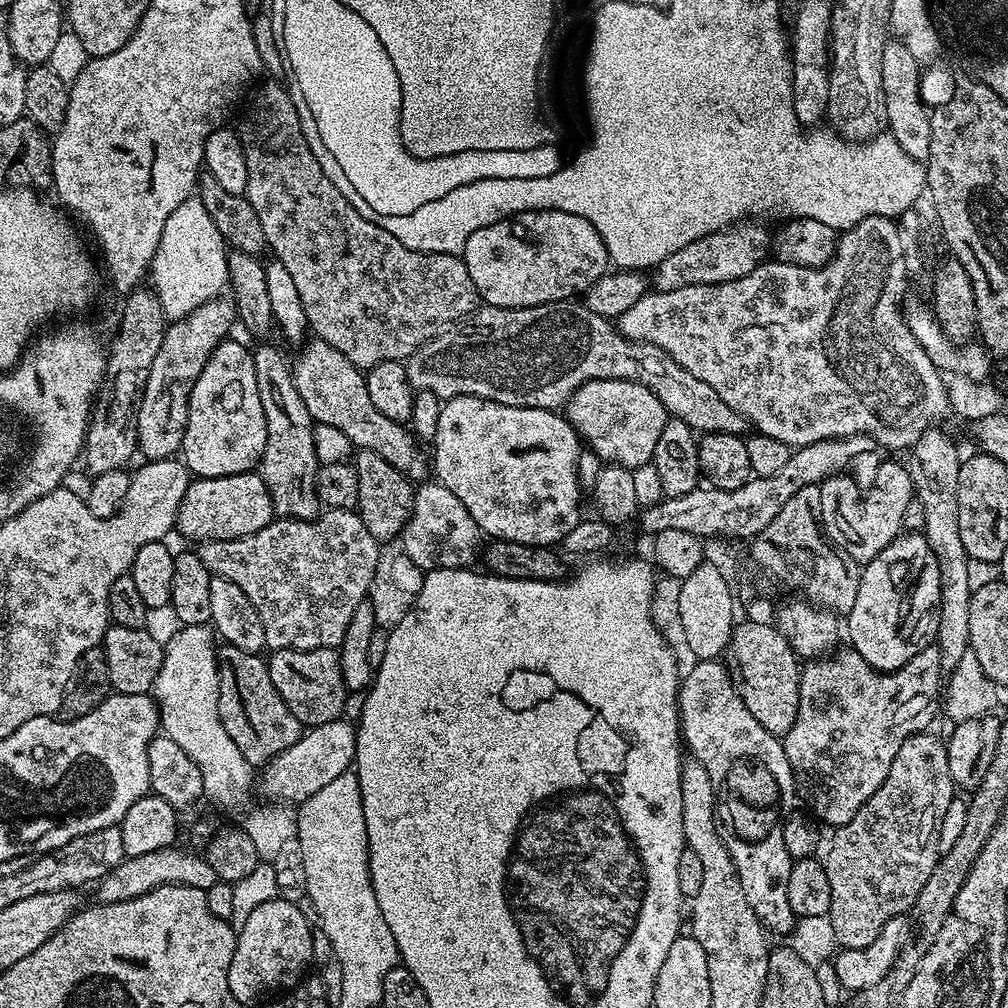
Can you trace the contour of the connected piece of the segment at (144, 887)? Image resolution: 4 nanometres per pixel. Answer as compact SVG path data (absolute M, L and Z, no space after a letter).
M173 846L154 850L150 854L127 857L118 867L107 872L98 881L94 888L95 899L102 904L113 904L114 902L126 902L130 898L138 898L163 884L185 884L203 889L216 884L217 878L214 870L203 855L187 856L186 853L179 852L178 849L179 847Z

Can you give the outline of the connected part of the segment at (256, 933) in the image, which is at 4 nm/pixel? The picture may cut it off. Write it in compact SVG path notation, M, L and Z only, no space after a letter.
M285 898L262 902L246 918L246 926L238 929L234 958L230 958L230 990L245 1006L251 1005L255 996L272 992L275 988L288 990L304 972L304 967L313 963L312 929L304 912Z

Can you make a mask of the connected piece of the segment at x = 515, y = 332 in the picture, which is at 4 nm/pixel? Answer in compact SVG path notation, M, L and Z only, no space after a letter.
M559 300L556 304L543 304L542 306L530 306L529 308L477 307L472 315L466 316L462 320L457 320L455 324L445 328L443 332L438 333L434 339L427 340L417 352L412 353L412 355L408 357L406 367L408 370L408 381L412 383L413 389L430 390L435 396L439 396L441 401L453 400L456 396L477 396L478 398L493 400L502 406L560 410L567 405L571 396L586 382L590 382L591 380L629 380L635 384L646 386L646 390L650 390L650 394L654 394L654 398L658 398L658 402L662 402L662 406L668 412L671 419L686 422L697 433L711 434L713 432L721 432L722 434L734 434L735 436L743 437L750 428L747 418L742 414L738 414L738 410L726 406L726 402L722 402L722 398L718 398L718 394L714 394L714 390L710 390L710 386L706 382L702 382L702 378L694 378L694 374L690 374L686 369L680 368L678 364L671 360L669 356L666 356L664 351L658 346L647 344L641 340L627 340L626 337L620 333L619 327L617 327L613 321L602 318L598 314L594 314L582 302Z

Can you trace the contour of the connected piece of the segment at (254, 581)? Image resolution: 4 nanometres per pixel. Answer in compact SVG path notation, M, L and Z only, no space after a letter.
M329 508L321 511L315 520L286 520L283 518L273 519L271 524L267 524L262 530L258 530L253 536L243 536L233 540L205 540L199 545L198 551L202 562L208 567L208 571L213 576L221 576L223 580L233 580L238 586L242 586L242 594L250 598L254 610L258 610L258 618L262 618L262 630L266 630L266 645L269 649L277 648L297 648L298 650L314 650L315 648L339 649L342 638L346 634L346 626L350 626L350 618L354 618L354 610L365 603L366 600L366 580L356 576L352 569L352 560L348 556L332 556L332 544L369 544L373 543L370 530L362 522L359 511L351 508Z

